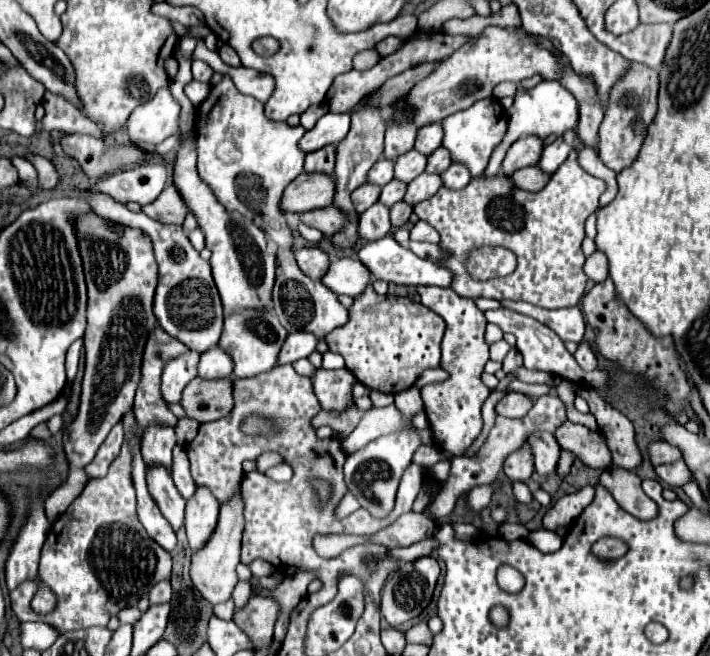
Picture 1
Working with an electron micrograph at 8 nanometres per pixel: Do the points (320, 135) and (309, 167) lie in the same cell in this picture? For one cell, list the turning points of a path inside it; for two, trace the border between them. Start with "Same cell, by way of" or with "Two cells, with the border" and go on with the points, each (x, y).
Two cells, with the border (307, 154), (311, 153), (312, 151), (316, 151), (316, 149), (326, 147), (326, 145), (337, 146)

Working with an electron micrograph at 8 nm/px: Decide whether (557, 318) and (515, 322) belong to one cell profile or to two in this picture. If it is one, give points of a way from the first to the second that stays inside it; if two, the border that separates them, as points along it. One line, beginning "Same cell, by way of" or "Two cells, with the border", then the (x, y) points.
Two cells, with the border (501, 306), (513, 309), (518, 313), (523, 313), (525, 316), (536, 319), (536, 321), (540, 321), (541, 324), (556, 332), (556, 335), (565, 343)

